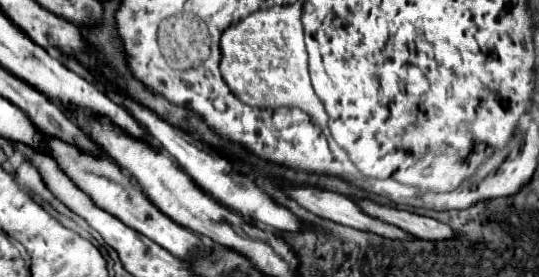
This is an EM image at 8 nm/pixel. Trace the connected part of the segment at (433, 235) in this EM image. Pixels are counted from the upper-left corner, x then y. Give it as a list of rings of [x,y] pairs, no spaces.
[[[359,201],[361,209],[367,211],[367,215],[373,215],[377,219],[383,219],[391,225],[403,227],[405,231],[409,231],[411,235],[419,237],[419,239],[429,239],[429,241],[445,241],[445,239],[455,239],[455,231],[451,227],[447,227],[445,223],[439,223],[431,217],[423,217],[417,213],[409,213],[409,211],[399,211],[399,209],[391,209],[385,205],[377,205],[373,201]]]

